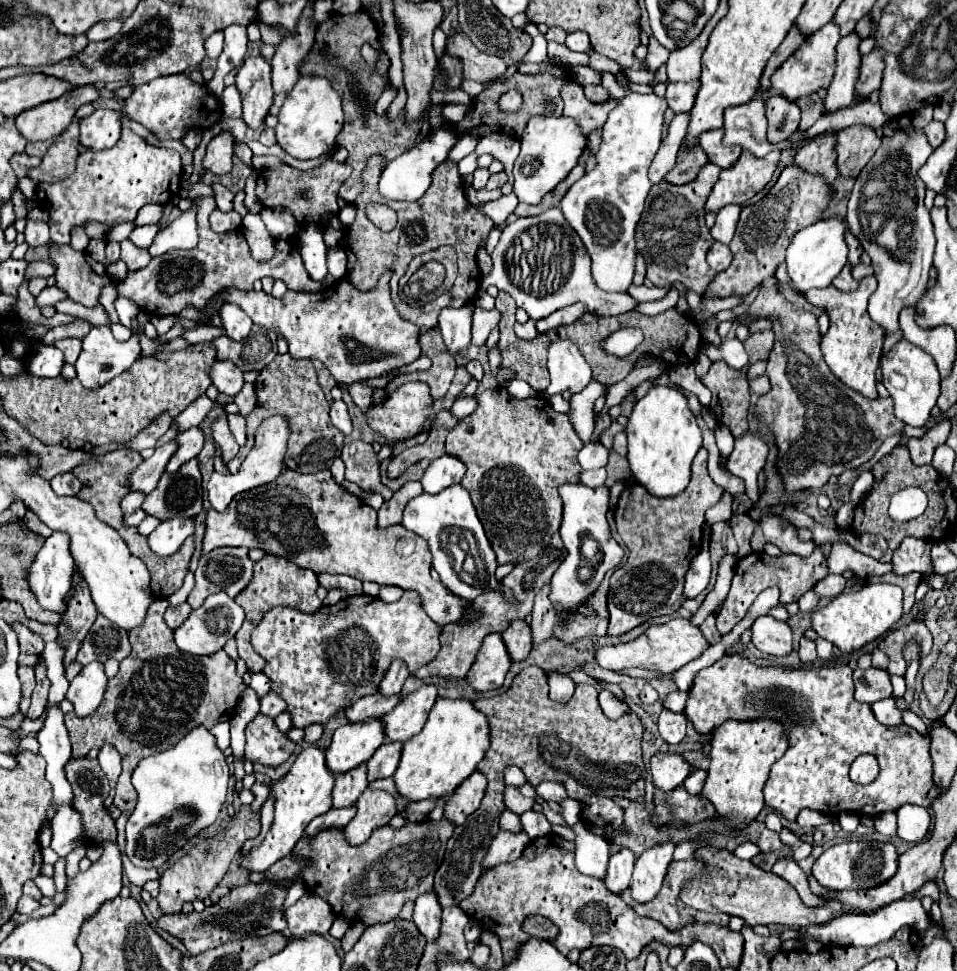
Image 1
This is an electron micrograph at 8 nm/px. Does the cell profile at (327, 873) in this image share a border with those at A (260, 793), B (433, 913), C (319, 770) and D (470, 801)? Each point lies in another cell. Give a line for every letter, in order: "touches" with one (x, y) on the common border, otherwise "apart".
A: apart
B: touches (422, 895)
C: touches (298, 842)
D: touches (451, 820)

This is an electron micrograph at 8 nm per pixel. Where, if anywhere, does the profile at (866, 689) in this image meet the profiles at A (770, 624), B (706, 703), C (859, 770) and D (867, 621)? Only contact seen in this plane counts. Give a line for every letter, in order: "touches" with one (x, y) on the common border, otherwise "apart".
A: apart
B: touches (854, 692)
C: apart
D: apart

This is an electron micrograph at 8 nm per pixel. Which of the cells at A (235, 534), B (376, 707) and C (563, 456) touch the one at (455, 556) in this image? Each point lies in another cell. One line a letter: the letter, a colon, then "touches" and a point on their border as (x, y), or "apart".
A: touches (427, 546)
B: apart
C: touches (480, 521)

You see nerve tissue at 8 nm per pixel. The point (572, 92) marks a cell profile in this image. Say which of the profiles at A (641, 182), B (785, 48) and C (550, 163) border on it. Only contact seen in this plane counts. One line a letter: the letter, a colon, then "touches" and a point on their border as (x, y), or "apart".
A: touches (608, 114)
B: apart
C: touches (577, 125)

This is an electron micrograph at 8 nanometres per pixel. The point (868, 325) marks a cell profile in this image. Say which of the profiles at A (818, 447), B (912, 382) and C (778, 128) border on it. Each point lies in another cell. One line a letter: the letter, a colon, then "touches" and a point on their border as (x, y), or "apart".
A: touches (838, 376)
B: touches (880, 365)
C: apart

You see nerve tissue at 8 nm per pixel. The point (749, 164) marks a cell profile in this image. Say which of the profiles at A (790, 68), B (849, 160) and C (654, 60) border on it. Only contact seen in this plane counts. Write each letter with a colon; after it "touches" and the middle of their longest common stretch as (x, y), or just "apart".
A: apart
B: apart
C: apart

